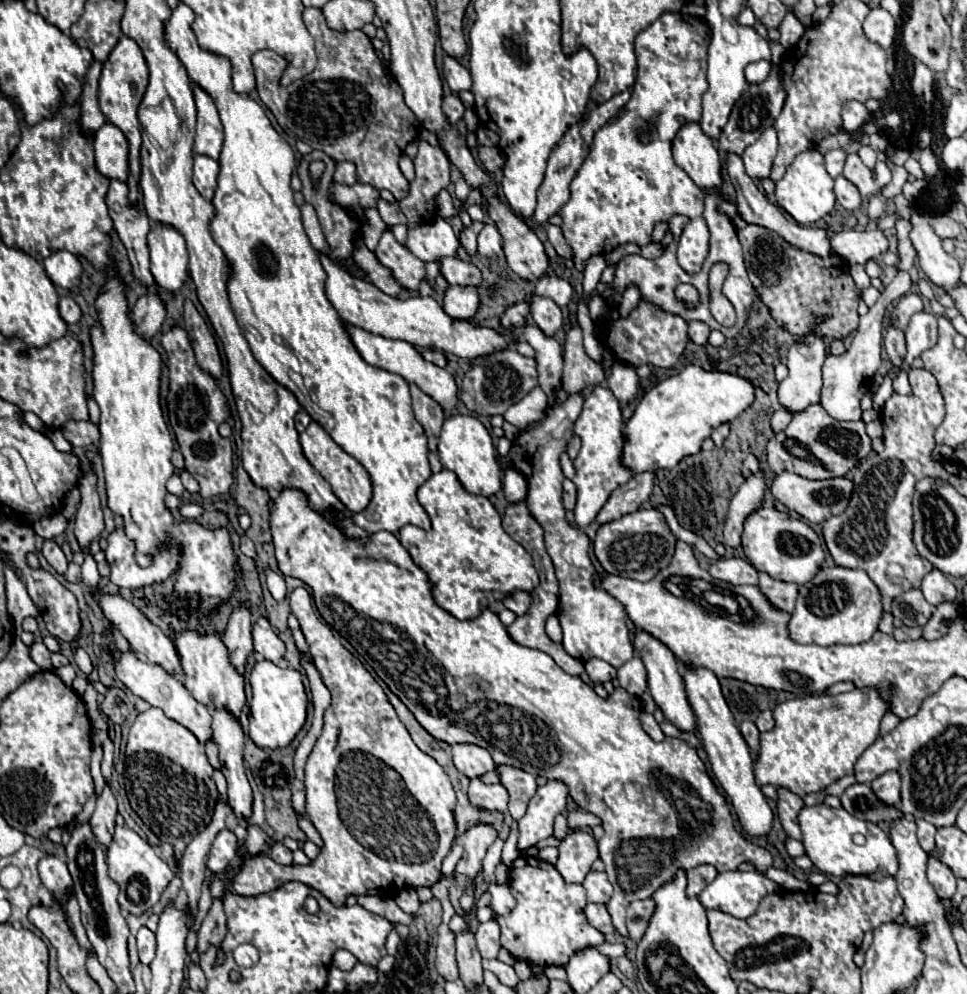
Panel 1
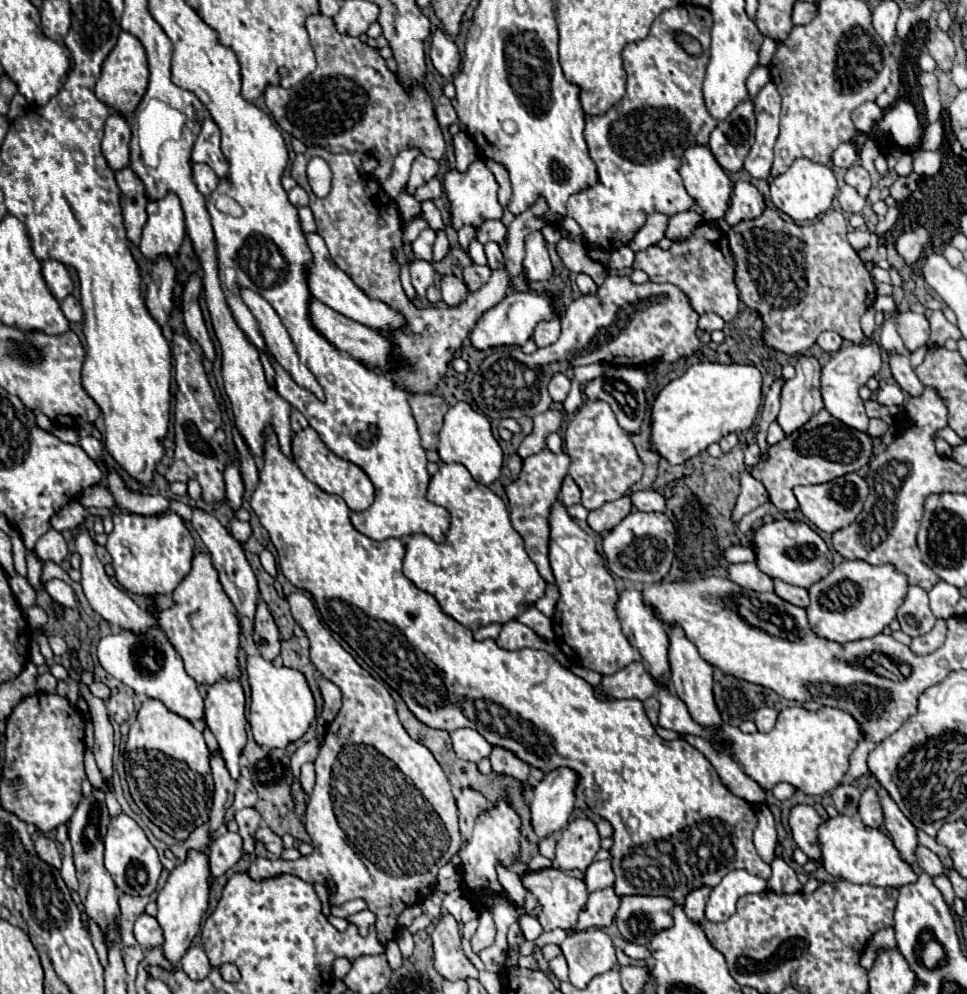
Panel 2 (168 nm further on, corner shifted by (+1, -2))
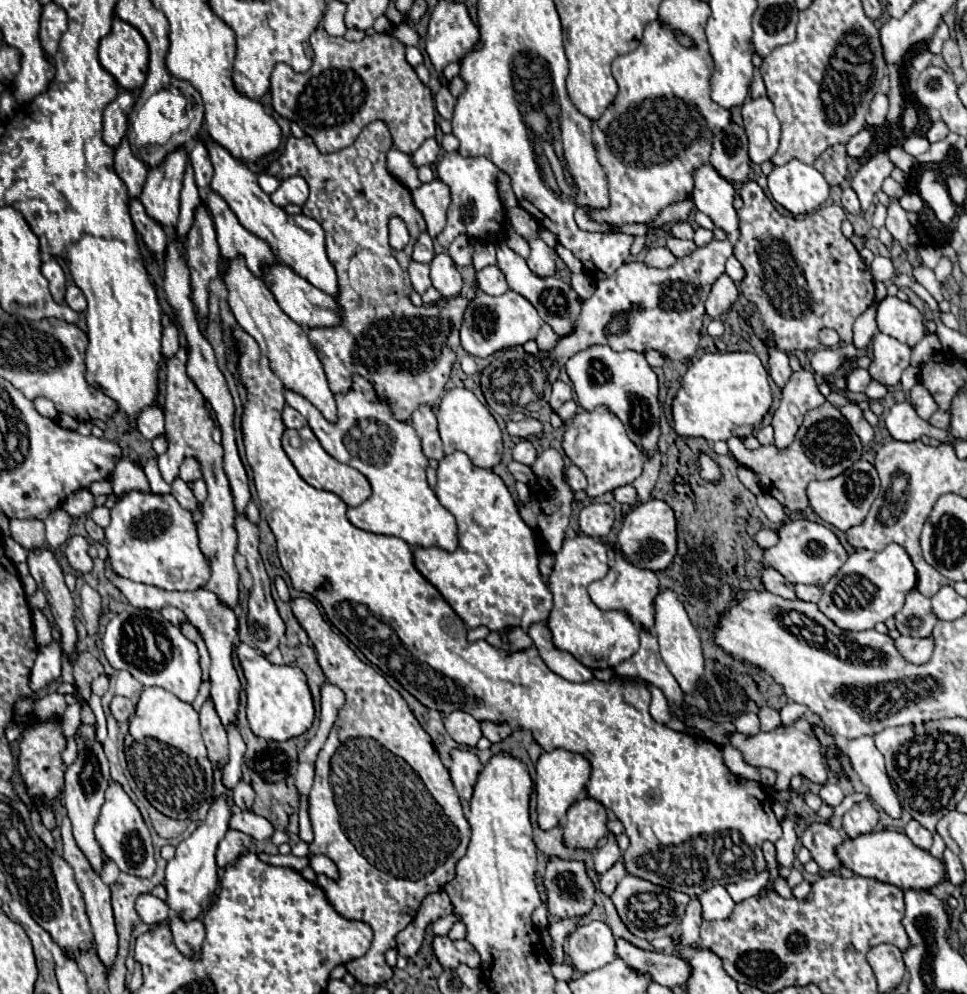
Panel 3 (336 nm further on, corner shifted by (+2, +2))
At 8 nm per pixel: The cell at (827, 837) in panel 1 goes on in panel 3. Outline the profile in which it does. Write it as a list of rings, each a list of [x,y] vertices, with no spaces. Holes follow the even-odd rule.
[[[872,831],[862,833],[854,839],[844,837],[844,841],[836,847],[836,855],[842,865],[852,873],[892,883],[900,889],[932,889],[934,885],[944,881],[946,875],[946,867],[942,861],[934,859],[928,851],[922,851],[912,845],[912,841],[898,831]]]

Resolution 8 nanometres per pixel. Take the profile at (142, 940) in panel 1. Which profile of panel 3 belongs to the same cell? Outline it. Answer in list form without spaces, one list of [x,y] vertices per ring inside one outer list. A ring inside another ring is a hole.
[[[140,895],[136,901],[136,913],[146,925],[160,925],[168,919],[168,905],[152,895]]]

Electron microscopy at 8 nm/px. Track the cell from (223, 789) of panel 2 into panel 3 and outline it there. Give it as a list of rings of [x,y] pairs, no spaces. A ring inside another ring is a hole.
[[[208,699],[200,711],[200,723],[202,723],[202,737],[208,749],[208,759],[212,761],[212,765],[220,765],[220,769],[224,769],[224,765],[228,763],[228,739],[226,739],[226,729],[222,727],[212,701]]]

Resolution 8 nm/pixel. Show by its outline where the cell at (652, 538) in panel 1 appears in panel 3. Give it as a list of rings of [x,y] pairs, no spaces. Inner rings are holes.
[[[658,499],[640,503],[624,517],[618,531],[618,547],[622,551],[622,557],[638,569],[648,569],[654,573],[664,571],[676,555],[676,521],[672,509]]]

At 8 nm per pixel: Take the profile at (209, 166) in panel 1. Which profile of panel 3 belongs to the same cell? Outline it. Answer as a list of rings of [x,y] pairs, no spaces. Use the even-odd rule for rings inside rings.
[[[196,143],[190,149],[190,163],[194,167],[194,175],[196,175],[196,185],[198,189],[206,189],[212,181],[212,163],[208,157],[208,151],[202,143]]]

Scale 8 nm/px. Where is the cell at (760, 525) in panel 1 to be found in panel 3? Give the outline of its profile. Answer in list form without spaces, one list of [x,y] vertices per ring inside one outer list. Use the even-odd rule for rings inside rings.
[[[806,519],[784,523],[778,529],[778,543],[774,547],[764,549],[764,563],[776,569],[786,581],[806,583],[806,585],[824,585],[846,561],[846,551],[836,539],[836,535],[820,525]]]

